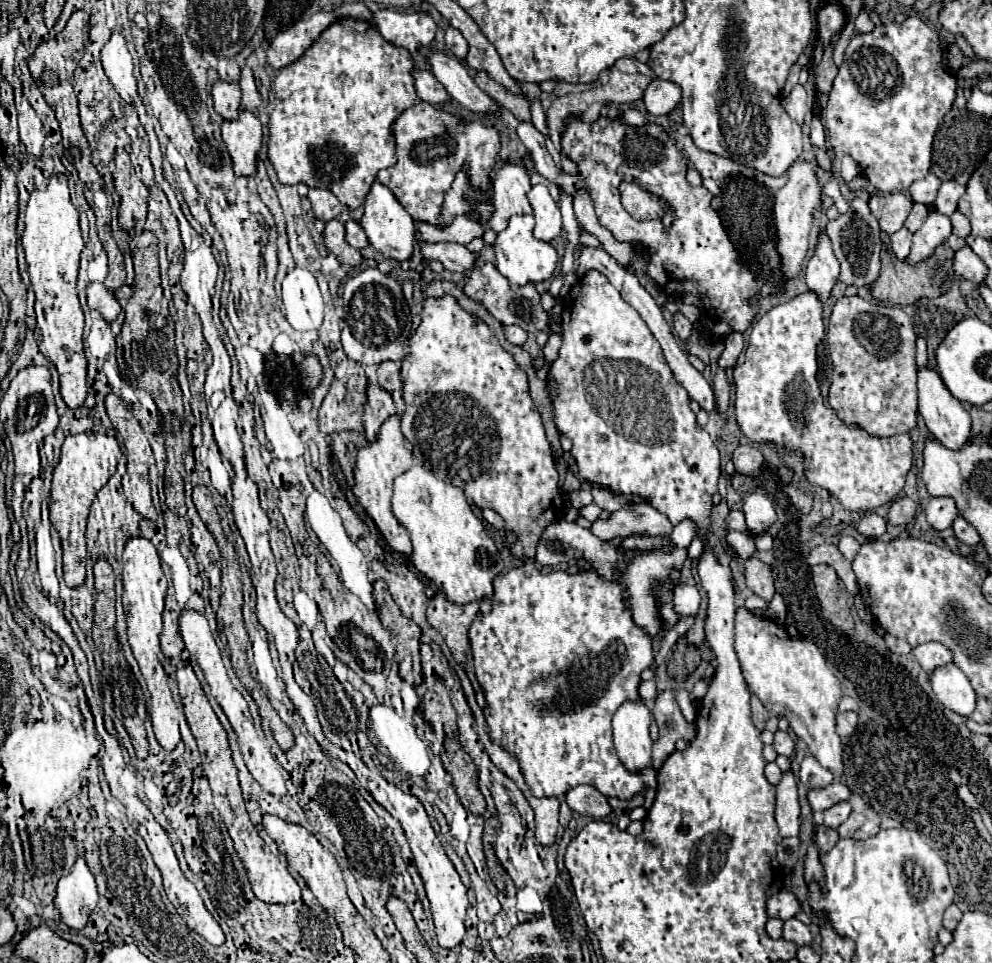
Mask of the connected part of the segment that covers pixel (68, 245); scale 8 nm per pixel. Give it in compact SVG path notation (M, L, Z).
M52 175L44 191L34 189L26 205L26 229L22 233L28 275L36 293L36 329L34 337L40 351L56 365L60 375L60 393L68 407L80 407L86 399L86 357L82 347L84 313L76 293L76 275L84 239L80 235L78 211L70 203L68 179Z

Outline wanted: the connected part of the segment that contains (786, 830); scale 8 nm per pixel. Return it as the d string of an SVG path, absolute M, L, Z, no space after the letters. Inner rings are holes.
M784 773L782 781L776 785L776 823L782 837L798 835L800 831L800 803L798 803L798 791L796 781L792 773Z

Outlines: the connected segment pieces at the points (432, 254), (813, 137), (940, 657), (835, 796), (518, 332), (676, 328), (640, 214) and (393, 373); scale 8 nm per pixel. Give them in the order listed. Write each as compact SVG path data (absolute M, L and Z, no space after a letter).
M420 243L424 259L436 259L450 271L468 271L476 261L476 253L470 253L460 243Z
M814 117L814 119L812 119L812 123L810 123L810 141L812 141L812 145L816 145L816 147L820 147L820 149L824 149L824 151L826 151L824 125L820 123L820 119L818 119L818 117Z
M938 641L924 643L924 645L916 647L912 653L916 655L916 659L922 665L922 669L926 669L928 673L932 673L932 669L952 661L952 651L946 645L938 643Z
M834 781L822 789L810 789L808 791L808 803L810 803L812 811L816 811L816 813L826 811L828 807L832 807L840 801L846 801L848 797L850 797L850 791L840 781Z
M510 325L510 327L504 327L504 337L506 337L506 341L508 343L512 343L512 345L524 345L524 341L528 339L528 335L526 335L526 331L522 329L522 327L518 327L518 325Z
M676 313L674 315L674 325L672 325L672 333L682 339L682 341L688 341L688 337L692 335L692 323L682 315L682 313Z
M624 183L620 185L622 205L634 219L658 219L664 217L666 205L658 197L652 197L652 193L646 193L636 183Z
M384 361L378 365L378 385L386 391L396 391L402 389L402 379L400 379L400 367L394 361Z

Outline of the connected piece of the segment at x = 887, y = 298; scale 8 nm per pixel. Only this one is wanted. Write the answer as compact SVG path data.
M881 231L882 237L882 269L880 269L880 277L872 283L872 297L876 301L884 301L890 305L912 305L922 298L934 299L944 295L950 287L952 287L952 277L954 277L954 269L952 269L952 259L954 259L954 251L946 245L940 245L934 255L930 255L928 259L916 263L916 265L908 265L904 261L900 261L890 247L890 237Z

